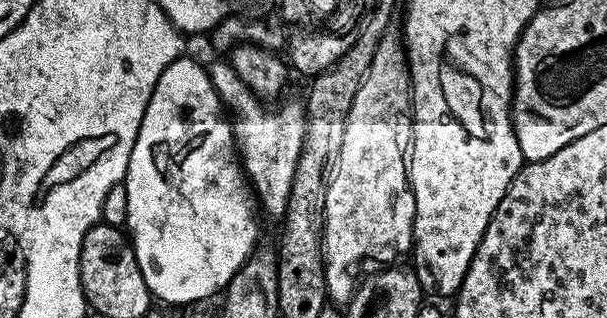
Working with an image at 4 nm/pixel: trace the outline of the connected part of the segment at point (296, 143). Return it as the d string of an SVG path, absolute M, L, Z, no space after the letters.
M227 61L210 64L209 74L213 81L213 89L219 94L219 99L223 102L224 108L229 112L231 134L235 140L237 155L254 194L257 196L258 206L262 210L264 207L271 215L285 216L289 205L289 193L293 189L293 177L297 169L297 161L303 152L303 142L307 132L307 113L304 104L302 102L280 102L278 105L268 105L247 88L245 81L241 81L241 77L237 77L237 73Z

